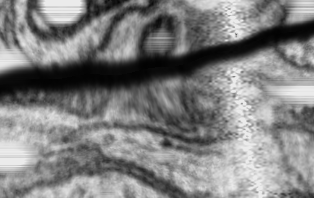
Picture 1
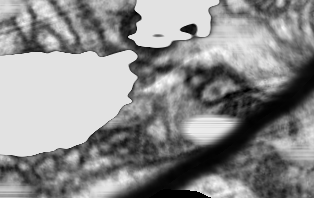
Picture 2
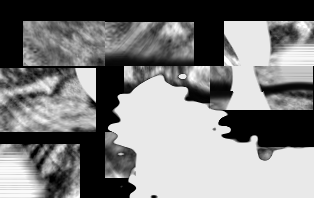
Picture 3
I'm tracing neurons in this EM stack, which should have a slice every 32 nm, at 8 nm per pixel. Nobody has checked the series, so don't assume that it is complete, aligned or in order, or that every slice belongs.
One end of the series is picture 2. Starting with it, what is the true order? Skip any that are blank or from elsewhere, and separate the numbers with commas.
2, 3, 1

